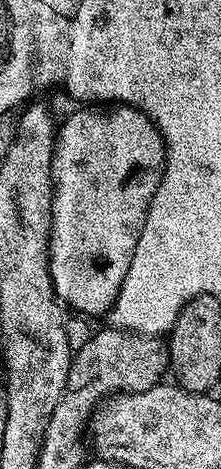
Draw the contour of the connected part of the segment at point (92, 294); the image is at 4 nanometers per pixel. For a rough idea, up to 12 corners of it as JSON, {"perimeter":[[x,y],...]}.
{"perimeter":[[146,112],[63,117],[48,269],[100,317],[163,179]]}

